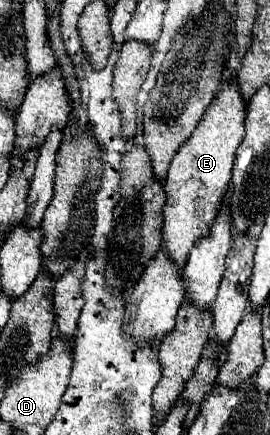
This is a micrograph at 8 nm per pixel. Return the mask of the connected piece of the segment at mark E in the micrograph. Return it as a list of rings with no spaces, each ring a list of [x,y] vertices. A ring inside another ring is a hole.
[[[237,82],[223,86],[205,110],[187,144],[181,146],[181,150],[171,162],[169,174],[163,184],[167,202],[163,206],[161,250],[179,270],[185,266],[193,246],[201,238],[209,236],[215,216],[221,210],[221,202],[225,198],[225,192],[229,190],[235,150],[245,134],[245,114],[247,110],[237,90]]]

